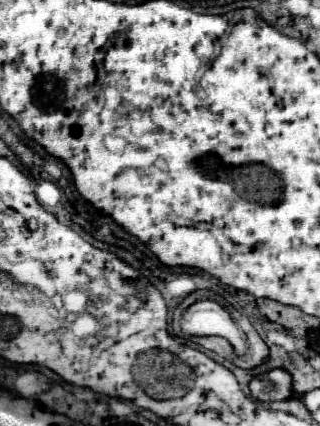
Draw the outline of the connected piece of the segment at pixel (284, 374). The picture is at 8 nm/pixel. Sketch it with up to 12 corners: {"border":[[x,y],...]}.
{"border":[[271,369],[251,377],[259,401],[287,401],[295,395],[291,373]]}

